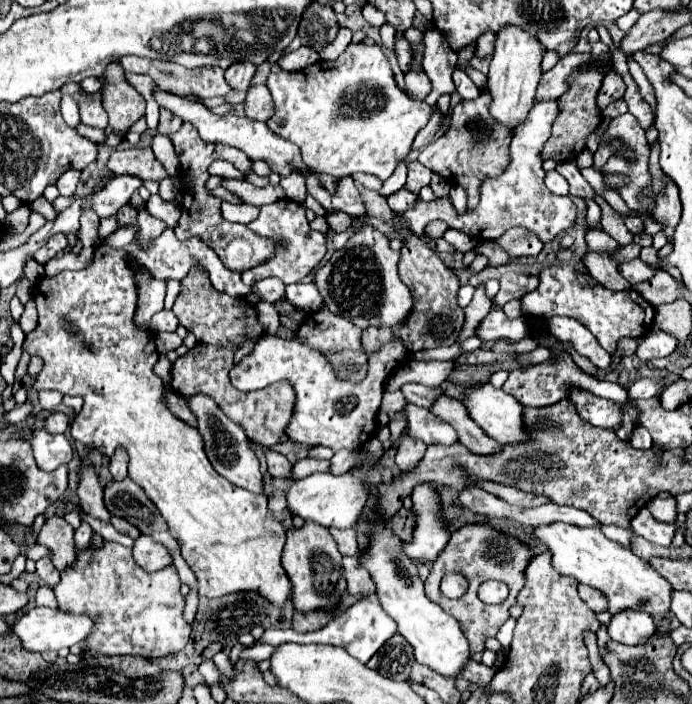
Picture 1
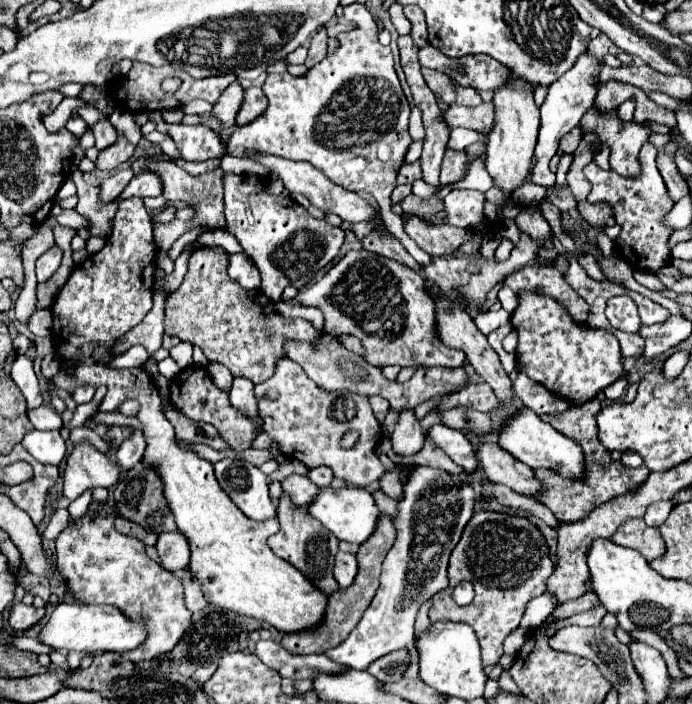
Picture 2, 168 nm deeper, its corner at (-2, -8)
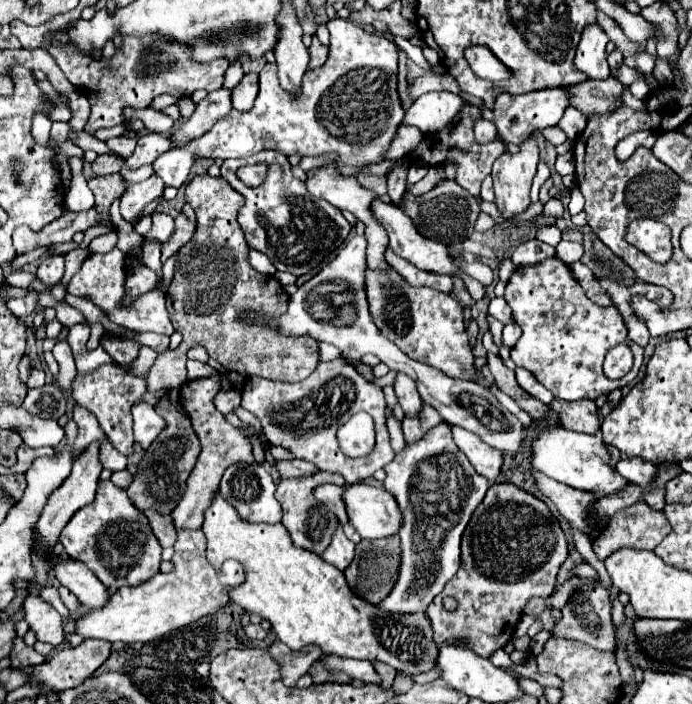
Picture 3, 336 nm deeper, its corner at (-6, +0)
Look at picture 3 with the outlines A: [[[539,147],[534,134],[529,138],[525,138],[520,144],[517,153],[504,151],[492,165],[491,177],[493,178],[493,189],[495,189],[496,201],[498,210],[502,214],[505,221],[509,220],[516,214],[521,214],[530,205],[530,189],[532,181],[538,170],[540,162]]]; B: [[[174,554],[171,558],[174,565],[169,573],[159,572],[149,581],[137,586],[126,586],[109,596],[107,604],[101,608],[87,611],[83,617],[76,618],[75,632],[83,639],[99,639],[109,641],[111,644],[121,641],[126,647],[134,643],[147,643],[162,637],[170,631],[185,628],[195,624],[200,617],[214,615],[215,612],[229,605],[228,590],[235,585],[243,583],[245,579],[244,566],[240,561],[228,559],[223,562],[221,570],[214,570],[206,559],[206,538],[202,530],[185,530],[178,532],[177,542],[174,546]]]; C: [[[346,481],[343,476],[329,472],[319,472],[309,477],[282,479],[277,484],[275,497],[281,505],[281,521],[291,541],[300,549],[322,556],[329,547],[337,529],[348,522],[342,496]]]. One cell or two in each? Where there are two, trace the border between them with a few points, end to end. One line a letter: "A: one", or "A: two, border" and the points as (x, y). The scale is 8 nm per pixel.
A: one
B: one
C: two, border (344, 486), (340, 482), (325, 481), (312, 491), (313, 496), (329, 509), (341, 526)

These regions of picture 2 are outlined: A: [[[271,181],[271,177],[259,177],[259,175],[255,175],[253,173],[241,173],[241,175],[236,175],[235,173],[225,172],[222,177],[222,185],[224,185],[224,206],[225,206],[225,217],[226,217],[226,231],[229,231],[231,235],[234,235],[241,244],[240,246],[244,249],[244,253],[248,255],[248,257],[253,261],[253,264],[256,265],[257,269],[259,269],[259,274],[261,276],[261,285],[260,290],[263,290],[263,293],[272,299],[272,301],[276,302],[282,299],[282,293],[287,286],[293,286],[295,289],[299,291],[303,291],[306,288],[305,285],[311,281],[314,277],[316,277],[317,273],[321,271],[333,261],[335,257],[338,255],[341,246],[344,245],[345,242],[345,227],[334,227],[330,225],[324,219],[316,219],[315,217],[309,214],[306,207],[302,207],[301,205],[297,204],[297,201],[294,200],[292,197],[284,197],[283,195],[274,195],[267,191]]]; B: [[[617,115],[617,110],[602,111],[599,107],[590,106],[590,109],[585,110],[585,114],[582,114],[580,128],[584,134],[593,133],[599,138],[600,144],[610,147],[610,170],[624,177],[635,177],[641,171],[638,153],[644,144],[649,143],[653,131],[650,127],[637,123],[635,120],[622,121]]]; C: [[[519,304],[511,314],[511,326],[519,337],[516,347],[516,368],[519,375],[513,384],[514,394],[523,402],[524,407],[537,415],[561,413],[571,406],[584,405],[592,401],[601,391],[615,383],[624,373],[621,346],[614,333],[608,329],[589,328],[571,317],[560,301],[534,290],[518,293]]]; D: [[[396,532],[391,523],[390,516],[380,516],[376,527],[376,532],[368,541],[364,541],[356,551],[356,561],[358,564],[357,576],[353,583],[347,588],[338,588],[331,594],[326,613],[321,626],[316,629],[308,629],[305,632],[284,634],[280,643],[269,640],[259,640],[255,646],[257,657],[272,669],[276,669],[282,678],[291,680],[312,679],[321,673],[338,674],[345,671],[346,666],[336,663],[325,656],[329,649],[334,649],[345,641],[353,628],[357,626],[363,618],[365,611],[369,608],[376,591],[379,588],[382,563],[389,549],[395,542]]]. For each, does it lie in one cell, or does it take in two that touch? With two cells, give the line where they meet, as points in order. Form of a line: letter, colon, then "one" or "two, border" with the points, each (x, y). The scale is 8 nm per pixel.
A: one
B: one
C: two, border (519, 372), (523, 372), (535, 381), (538, 381), (548, 390), (567, 400), (572, 405)
D: two, border (280, 643), (287, 651), (294, 655), (323, 654)

